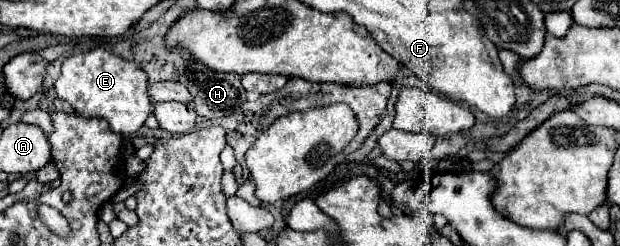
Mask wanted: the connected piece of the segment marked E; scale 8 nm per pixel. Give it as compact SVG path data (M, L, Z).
M93 48L65 58L61 76L55 82L57 96L61 100L67 100L77 114L87 118L105 118L113 132L125 136L137 132L151 114L153 104L147 94L147 86L147 74L143 68L103 48Z

